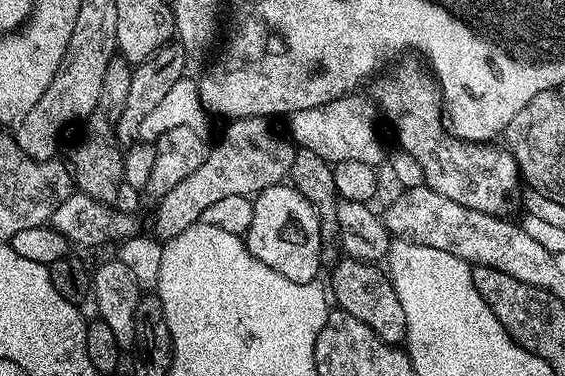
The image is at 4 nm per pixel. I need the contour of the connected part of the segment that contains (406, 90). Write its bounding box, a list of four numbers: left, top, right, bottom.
[371,63,522,215]

